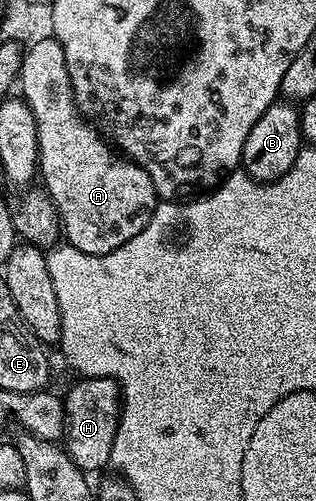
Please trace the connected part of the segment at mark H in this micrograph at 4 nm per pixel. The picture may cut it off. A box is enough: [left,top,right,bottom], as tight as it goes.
[61,377,121,472]

